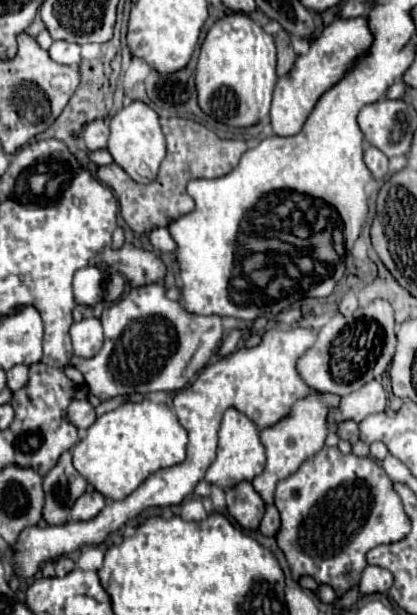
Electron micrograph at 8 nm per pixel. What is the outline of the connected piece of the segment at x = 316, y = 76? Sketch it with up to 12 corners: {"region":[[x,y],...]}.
{"region":[[336,19],[272,97],[272,131],[300,133],[318,97],[372,43],[366,19]]}

